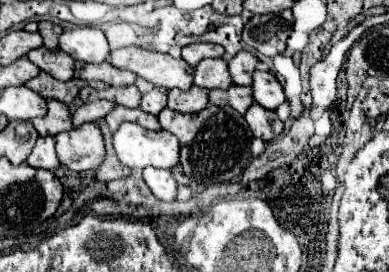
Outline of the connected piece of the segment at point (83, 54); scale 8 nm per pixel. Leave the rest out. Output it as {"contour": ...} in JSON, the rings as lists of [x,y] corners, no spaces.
{"contour":[[[74,28],[60,34],[60,48],[80,62],[104,62],[110,52],[108,40],[100,28]]]}

